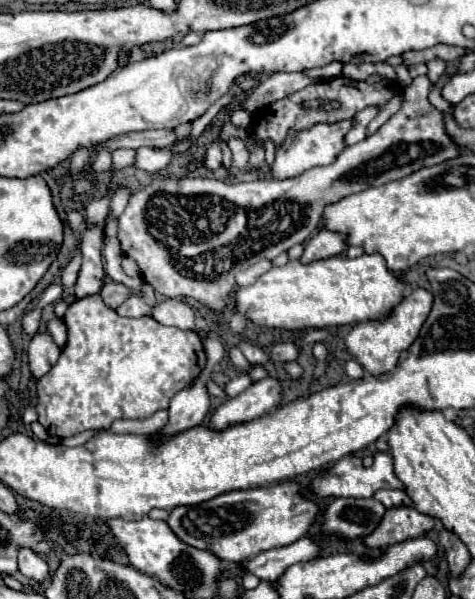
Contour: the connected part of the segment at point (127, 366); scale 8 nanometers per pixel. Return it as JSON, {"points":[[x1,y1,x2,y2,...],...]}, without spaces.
{"points":[[99,294,73,302,65,312,65,324,69,340,57,364,37,382,39,424,59,438,69,438,85,430,107,430,117,418,149,418,157,410,167,410,175,392,199,376,207,362,197,332,167,328,151,320,151,316,121,318,115,310,103,304]]}

